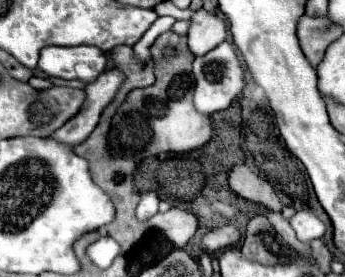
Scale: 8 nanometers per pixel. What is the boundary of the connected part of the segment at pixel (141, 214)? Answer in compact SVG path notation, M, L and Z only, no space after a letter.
M149 191L149 193L143 193L141 195L141 201L137 205L137 211L135 211L135 217L139 221L147 221L149 217L153 217L157 213L157 207L159 207L159 195Z

